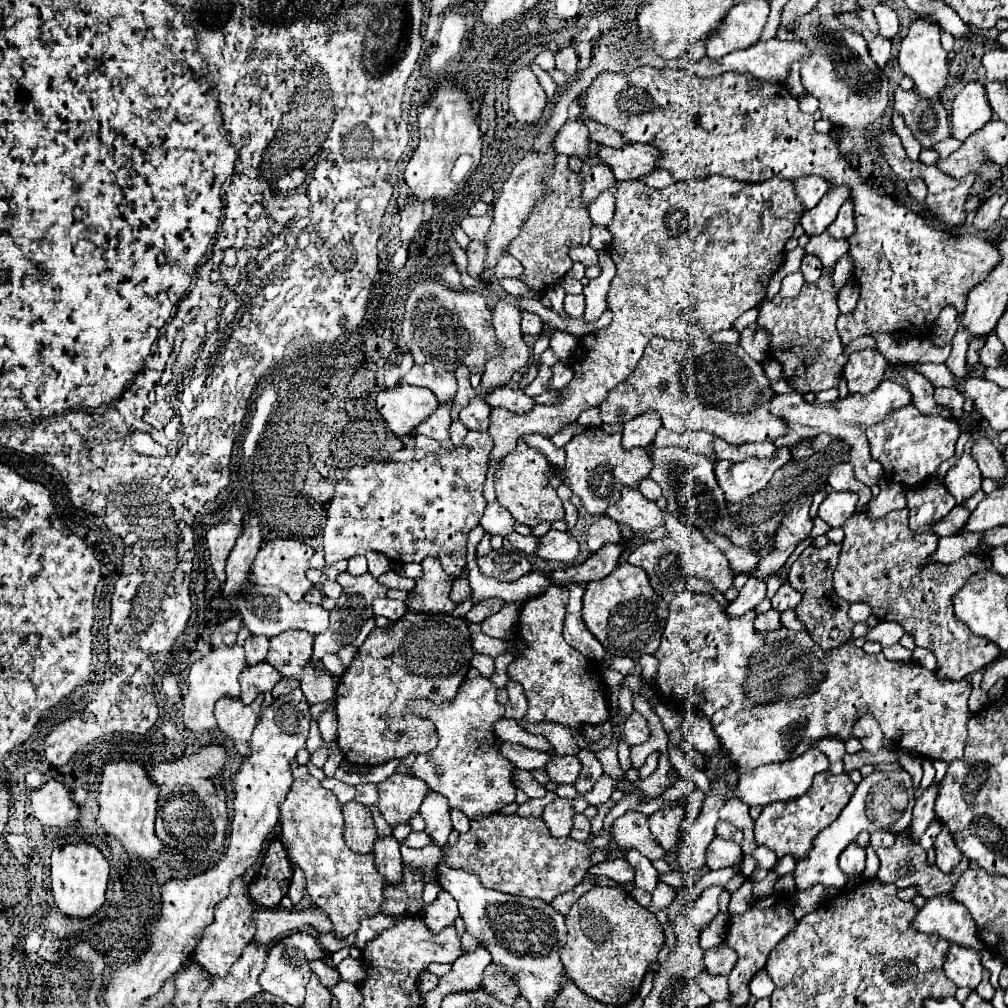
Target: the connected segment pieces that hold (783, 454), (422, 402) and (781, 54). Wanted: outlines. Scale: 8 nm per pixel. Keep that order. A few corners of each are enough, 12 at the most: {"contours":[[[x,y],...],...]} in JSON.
{"contours":[[[789,448],[775,458],[715,462],[727,502],[767,486],[789,460]],[[405,382],[383,386],[379,414],[397,436],[413,434],[439,402]],[[801,40],[757,42],[723,60],[707,60],[707,76],[755,74],[783,84],[791,62],[809,54]]]}

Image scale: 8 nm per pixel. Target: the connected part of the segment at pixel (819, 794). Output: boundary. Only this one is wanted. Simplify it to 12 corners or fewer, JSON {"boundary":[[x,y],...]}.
{"boundary":[[847,774],[763,808],[757,844],[797,860],[851,800]]}

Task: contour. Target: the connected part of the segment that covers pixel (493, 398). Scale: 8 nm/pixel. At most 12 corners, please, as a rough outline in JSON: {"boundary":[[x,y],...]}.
{"boundary":[[509,386],[483,396],[491,408],[507,408],[515,414],[533,410],[535,402]]}

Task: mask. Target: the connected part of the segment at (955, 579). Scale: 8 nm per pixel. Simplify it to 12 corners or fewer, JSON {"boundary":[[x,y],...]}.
{"boundary":[[853,514],[833,588],[933,650],[961,680],[1001,650],[953,614],[991,558],[921,564],[933,532]]}

